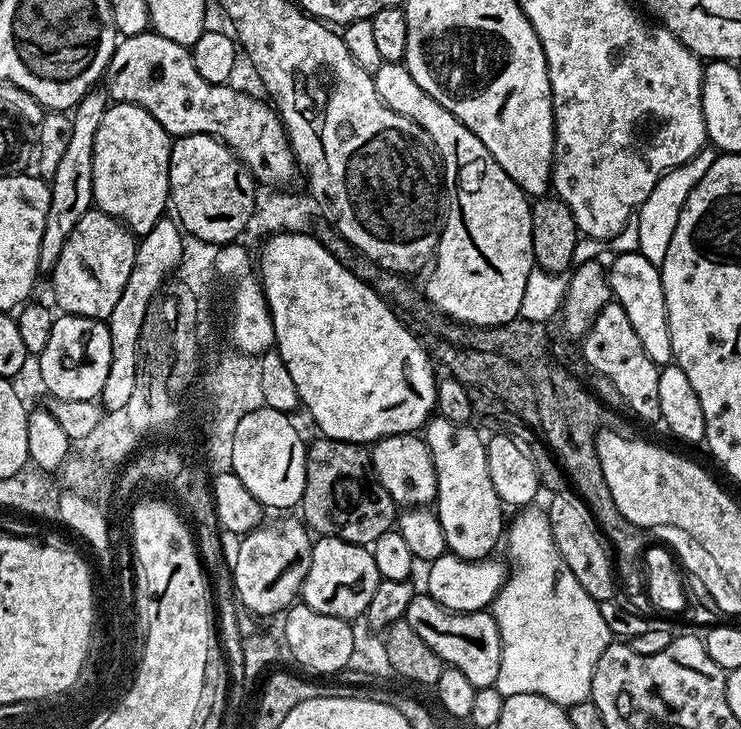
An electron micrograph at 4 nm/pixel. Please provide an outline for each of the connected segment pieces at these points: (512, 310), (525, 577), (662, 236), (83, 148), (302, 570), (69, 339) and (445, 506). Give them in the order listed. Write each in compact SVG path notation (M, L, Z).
M381 63L374 73L374 79L382 102L386 102L390 110L422 126L422 130L426 130L426 134L430 134L430 138L438 145L442 157L442 176L446 181L444 229L440 231L440 241L434 263L427 273L429 276L424 284L423 295L429 304L451 320L460 320L478 328L493 328L517 319L522 306L522 294L525 293L526 282L534 267L532 206L529 197L509 178L506 170L498 166L483 142L457 116L450 114L446 106L434 102L434 98L430 98L430 94L426 94L426 90L422 90L414 78L410 78L410 70L403 63Z
M536 507L519 509L513 520L511 517L506 532L506 548L508 544L512 564L510 560L510 571L490 608L502 642L502 662L494 687L503 697L538 694L555 704L571 706L591 697L594 666L598 666L598 658L602 658L602 650L606 650L613 635L606 626L606 618L602 618L599 603L578 586L578 578L574 578L570 566L562 562L562 554L558 554L558 546L554 546L547 511Z
M705 146L700 149L694 158L687 160L682 166L672 168L660 178L660 183L654 186L654 190L650 192L650 197L646 198L646 202L640 205L637 209L634 220L634 228L636 224L636 240L638 242L637 251L639 255L646 257L652 265L659 267L664 264L666 258L666 251L669 250L670 240L674 236L674 229L678 224L678 218L681 217L682 206L685 205L686 198L689 197L691 190L706 176L706 171L713 166L718 155L717 149L712 146Z
M93 90L79 100L71 109L72 125L70 142L66 146L66 155L58 161L58 170L50 178L50 210L46 214L46 230L42 230L42 246L40 247L39 271L51 273L62 254L62 246L66 246L66 238L78 226L78 222L87 212L93 211L94 201L94 134L98 134L98 126L102 123L102 114L107 110L110 97L107 91Z
M303 519L276 520L273 524L267 524L265 523L263 526L249 532L247 536L241 539L238 554L231 561L232 580L236 583L236 595L239 603L247 611L260 618L272 616L275 612L277 614L283 613L297 603L300 588L303 586L306 574L310 570L310 558L312 557L312 545L314 543Z
M56 316L54 330L46 350L38 353L40 380L48 387L47 395L58 399L96 400L103 393L112 365L110 330L102 320L85 316Z
M436 414L424 425L422 435L426 446L430 446L430 456L434 458L436 471L436 499L434 511L442 526L444 543L447 551L458 558L467 560L487 560L493 555L496 547L501 547L502 537L506 532L505 505L498 498L498 490L494 490L494 482L490 482L490 466L486 466L486 440L472 429L471 423L455 424L444 416Z

